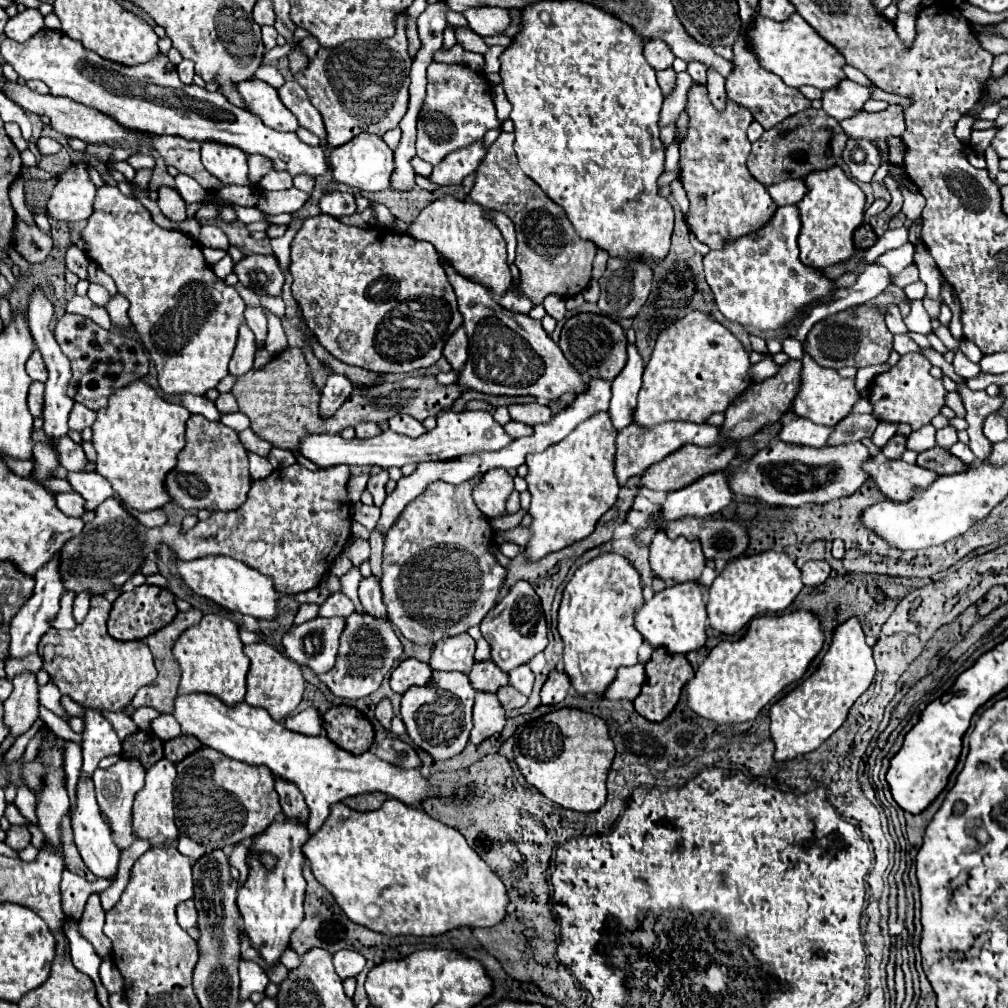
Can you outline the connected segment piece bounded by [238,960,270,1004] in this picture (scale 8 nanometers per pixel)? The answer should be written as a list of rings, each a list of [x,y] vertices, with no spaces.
[[[242,960],[238,966],[238,972],[240,972],[240,1004],[248,1000],[252,992],[264,992],[264,988],[270,982],[266,972],[254,962]]]

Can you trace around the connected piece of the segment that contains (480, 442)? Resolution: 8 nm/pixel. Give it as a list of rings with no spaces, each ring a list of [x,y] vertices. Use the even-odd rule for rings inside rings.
[[[440,410],[436,416],[438,424],[434,430],[418,436],[418,438],[408,438],[400,434],[390,434],[390,430],[368,438],[350,438],[344,440],[342,436],[328,436],[328,434],[314,434],[308,436],[300,442],[298,452],[312,460],[320,468],[328,468],[334,464],[348,464],[348,466],[404,466],[404,464],[420,464],[420,462],[430,462],[430,460],[450,460],[456,456],[464,456],[468,452],[496,452],[504,448],[512,438],[504,432],[500,424],[492,418],[490,412],[452,412],[452,410]]]

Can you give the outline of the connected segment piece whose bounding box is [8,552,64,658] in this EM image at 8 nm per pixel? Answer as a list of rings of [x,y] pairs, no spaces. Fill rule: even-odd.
[[[56,552],[54,558],[48,564],[44,564],[44,568],[40,568],[40,572],[36,572],[34,594],[10,622],[10,648],[8,648],[10,656],[8,658],[24,658],[28,654],[34,654],[40,636],[52,628],[50,622],[54,620],[54,616],[60,610],[60,598],[64,592],[64,586],[60,584],[60,558],[58,556],[60,556],[60,552]]]

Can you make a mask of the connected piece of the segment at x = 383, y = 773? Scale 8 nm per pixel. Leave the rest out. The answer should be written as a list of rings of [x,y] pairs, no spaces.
[[[204,692],[178,694],[174,700],[172,716],[180,722],[182,734],[196,736],[204,746],[210,746],[222,752],[228,758],[246,762],[246,764],[264,764],[272,770],[274,776],[294,782],[306,798],[310,816],[308,830],[316,832],[330,814],[330,804],[340,802],[348,796],[364,792],[384,792],[406,804],[420,802],[428,792],[436,790],[426,782],[418,770],[402,770],[384,760],[374,752],[366,750],[360,756],[354,756],[346,750],[340,750],[326,736],[304,736],[288,730],[284,724],[274,722],[264,708],[248,706],[240,702],[236,706],[224,704],[220,698]]]

